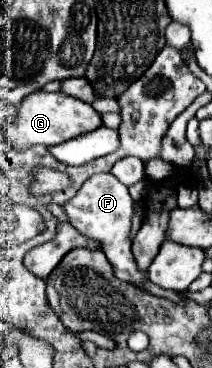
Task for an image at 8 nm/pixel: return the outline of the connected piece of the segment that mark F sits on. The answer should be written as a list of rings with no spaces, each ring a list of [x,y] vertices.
[[[94,174],[88,178],[82,188],[76,192],[72,200],[64,204],[68,222],[88,240],[94,240],[102,246],[108,262],[114,266],[116,278],[124,282],[132,282],[134,286],[142,286],[146,274],[136,270],[134,256],[130,252],[130,226],[134,216],[134,200],[128,194],[128,188],[114,174]]]

